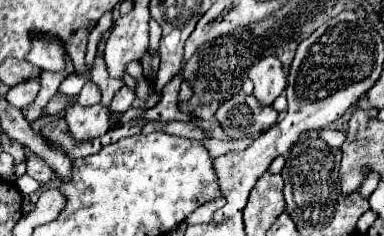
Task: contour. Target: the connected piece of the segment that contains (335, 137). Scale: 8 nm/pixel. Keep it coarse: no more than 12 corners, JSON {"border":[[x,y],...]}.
{"border":[[321,130],[321,138],[331,148],[341,148],[347,132]]}

